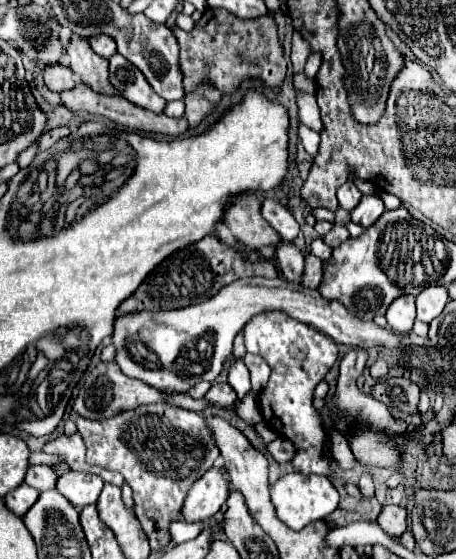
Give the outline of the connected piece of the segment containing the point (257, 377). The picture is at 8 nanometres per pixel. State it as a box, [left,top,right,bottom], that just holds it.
[244,353,270,393]

